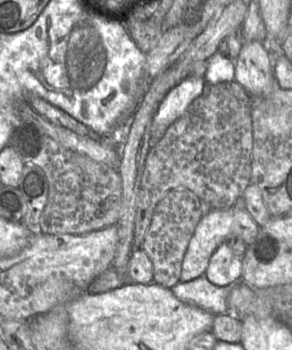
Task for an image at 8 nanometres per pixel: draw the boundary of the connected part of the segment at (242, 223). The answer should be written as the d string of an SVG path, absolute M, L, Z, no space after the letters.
M233 206L229 209L211 209L208 214L202 216L189 241L182 261L180 282L187 282L204 275L211 255L220 244L227 242L231 237L238 236L248 246L255 241L259 229L260 226L245 208Z

